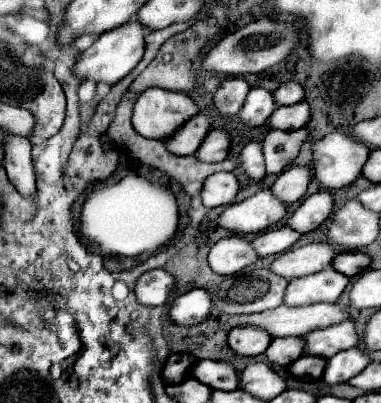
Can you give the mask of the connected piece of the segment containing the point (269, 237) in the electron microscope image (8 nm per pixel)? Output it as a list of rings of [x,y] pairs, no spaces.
[[[283,226],[283,228],[273,228],[273,230],[263,232],[263,234],[257,236],[255,240],[251,240],[251,244],[253,244],[253,248],[257,250],[257,254],[259,254],[261,258],[265,258],[265,256],[281,254],[281,252],[289,250],[299,238],[301,238],[299,232],[295,232],[295,230],[289,228],[289,226]]]

